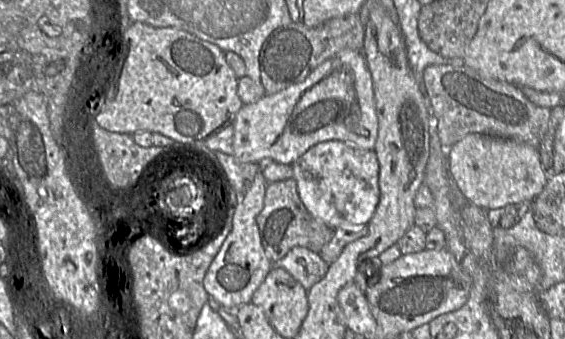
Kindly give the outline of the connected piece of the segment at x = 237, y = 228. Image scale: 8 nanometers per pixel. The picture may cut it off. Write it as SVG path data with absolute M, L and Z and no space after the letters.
M257 173L244 199L234 209L232 230L203 279L203 286L208 295L224 308L240 308L251 303L254 292L273 268L273 263L266 256L262 246L256 222L264 205L266 187L267 181L262 173Z

